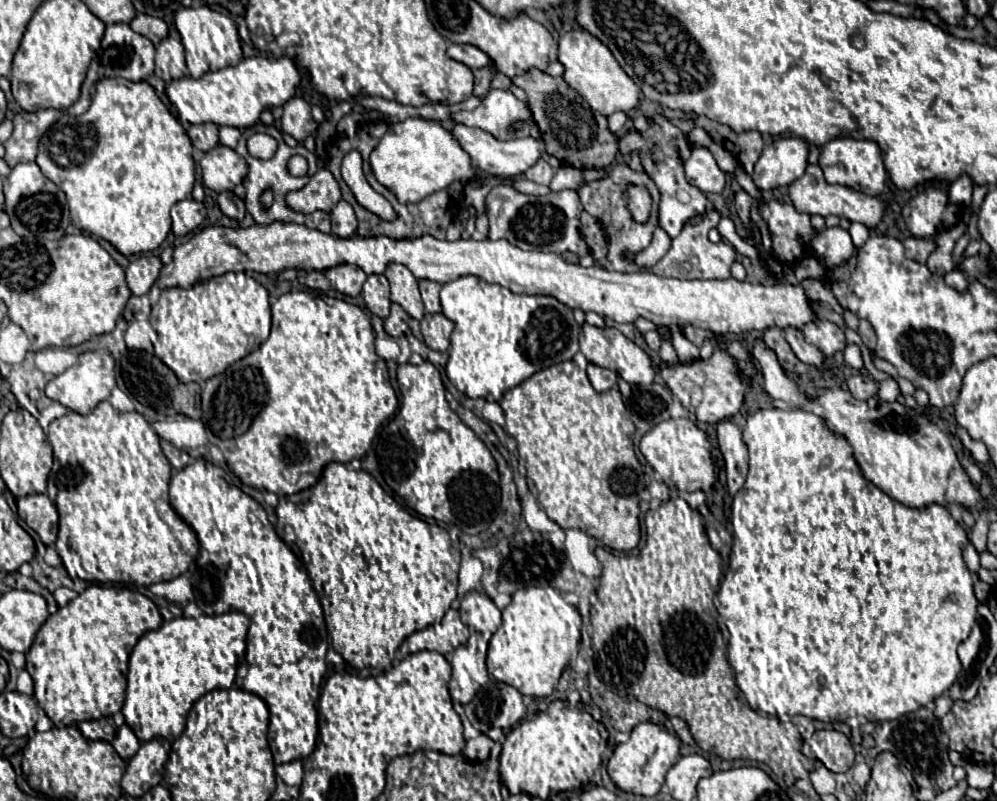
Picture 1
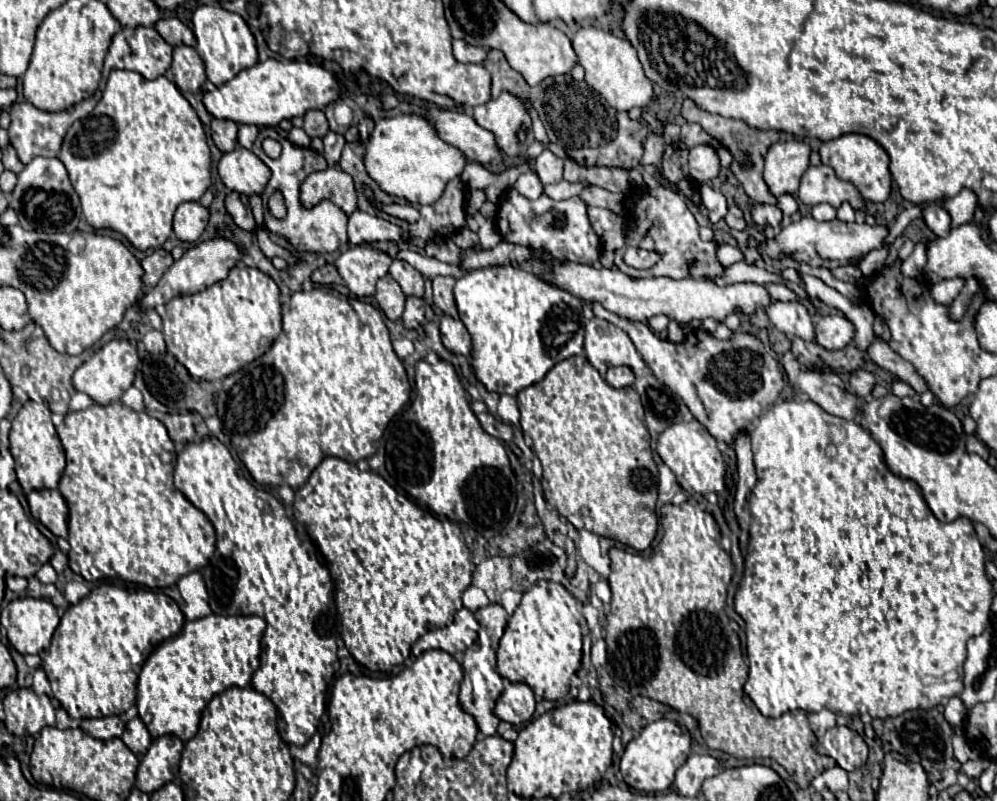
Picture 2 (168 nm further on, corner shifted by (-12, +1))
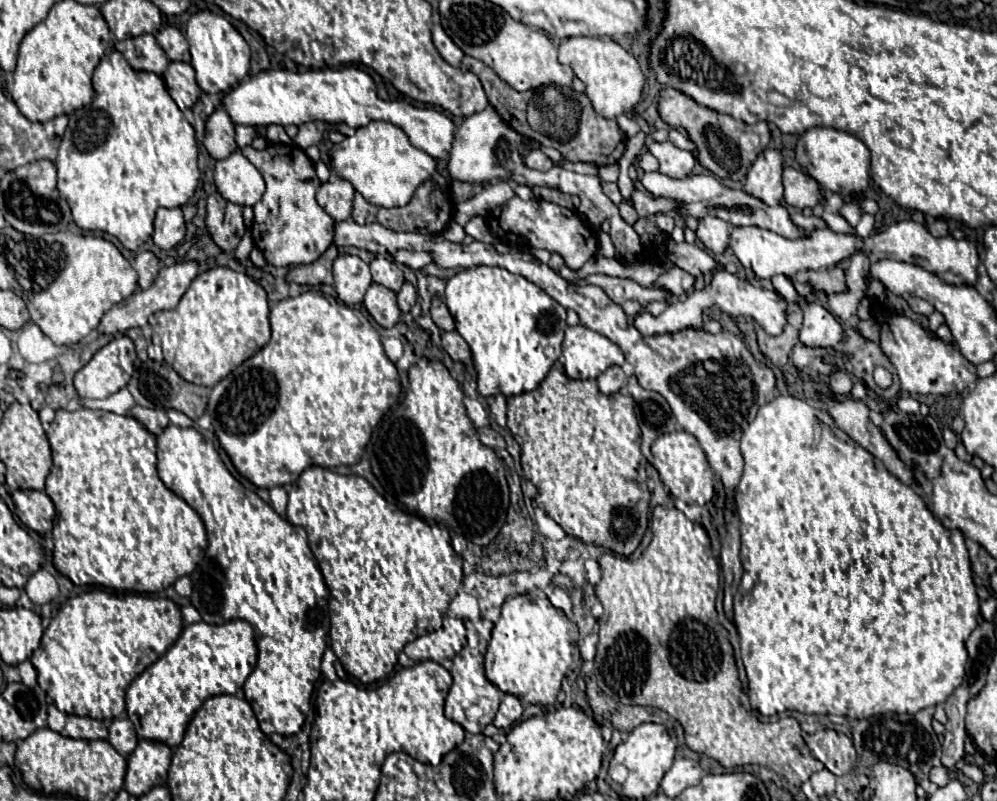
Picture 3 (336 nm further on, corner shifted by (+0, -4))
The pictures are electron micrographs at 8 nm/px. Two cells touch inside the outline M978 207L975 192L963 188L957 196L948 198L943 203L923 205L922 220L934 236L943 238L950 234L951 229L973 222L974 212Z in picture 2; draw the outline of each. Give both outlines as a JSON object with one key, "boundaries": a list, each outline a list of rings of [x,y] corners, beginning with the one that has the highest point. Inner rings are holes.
{"boundaries":[[[[963,188],[957,196],[943,201],[942,206],[950,213],[951,229],[954,229],[973,222],[974,212],[979,207],[979,203],[975,192]]],[[[929,203],[923,205],[922,220],[927,228],[934,233],[937,238],[948,236],[951,231],[950,213],[945,210],[942,203]]]]}

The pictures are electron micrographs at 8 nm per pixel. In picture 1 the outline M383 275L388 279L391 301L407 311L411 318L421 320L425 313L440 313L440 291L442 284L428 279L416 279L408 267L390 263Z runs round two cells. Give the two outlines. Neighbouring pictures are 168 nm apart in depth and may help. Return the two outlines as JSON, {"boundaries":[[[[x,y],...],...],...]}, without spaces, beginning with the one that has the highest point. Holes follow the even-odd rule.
{"boundaries":[[[[390,263],[383,275],[388,279],[391,289],[391,301],[407,311],[411,318],[421,320],[424,317],[424,304],[419,290],[419,279],[408,270],[408,267]]],[[[428,279],[419,280],[419,290],[424,304],[425,313],[440,313],[442,305],[440,304],[440,291],[442,284],[430,281]]]]}

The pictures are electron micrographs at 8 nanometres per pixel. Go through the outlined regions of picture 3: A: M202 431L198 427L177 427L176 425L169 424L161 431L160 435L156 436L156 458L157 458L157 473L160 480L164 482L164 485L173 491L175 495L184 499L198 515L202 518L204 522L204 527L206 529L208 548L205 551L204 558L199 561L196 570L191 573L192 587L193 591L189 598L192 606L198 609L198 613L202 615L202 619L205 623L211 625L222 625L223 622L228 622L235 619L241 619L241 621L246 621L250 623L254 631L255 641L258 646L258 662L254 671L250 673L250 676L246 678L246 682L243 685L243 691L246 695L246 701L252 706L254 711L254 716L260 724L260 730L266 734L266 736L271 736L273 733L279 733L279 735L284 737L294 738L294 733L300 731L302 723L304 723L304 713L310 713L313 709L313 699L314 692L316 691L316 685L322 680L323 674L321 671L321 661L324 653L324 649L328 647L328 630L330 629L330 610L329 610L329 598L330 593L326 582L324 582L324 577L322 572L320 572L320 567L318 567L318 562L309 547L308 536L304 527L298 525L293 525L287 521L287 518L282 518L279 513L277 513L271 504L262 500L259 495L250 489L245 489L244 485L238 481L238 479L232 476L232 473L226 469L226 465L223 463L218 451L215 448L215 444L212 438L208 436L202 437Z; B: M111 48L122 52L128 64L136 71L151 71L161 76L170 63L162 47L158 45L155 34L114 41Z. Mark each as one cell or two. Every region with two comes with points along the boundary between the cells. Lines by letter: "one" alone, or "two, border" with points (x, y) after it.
A: one
B: one

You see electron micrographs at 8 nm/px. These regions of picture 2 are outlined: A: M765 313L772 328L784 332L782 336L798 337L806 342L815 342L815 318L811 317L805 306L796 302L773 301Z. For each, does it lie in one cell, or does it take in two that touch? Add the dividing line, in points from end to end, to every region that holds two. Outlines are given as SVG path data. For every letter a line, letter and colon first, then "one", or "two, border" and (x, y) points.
A: one

